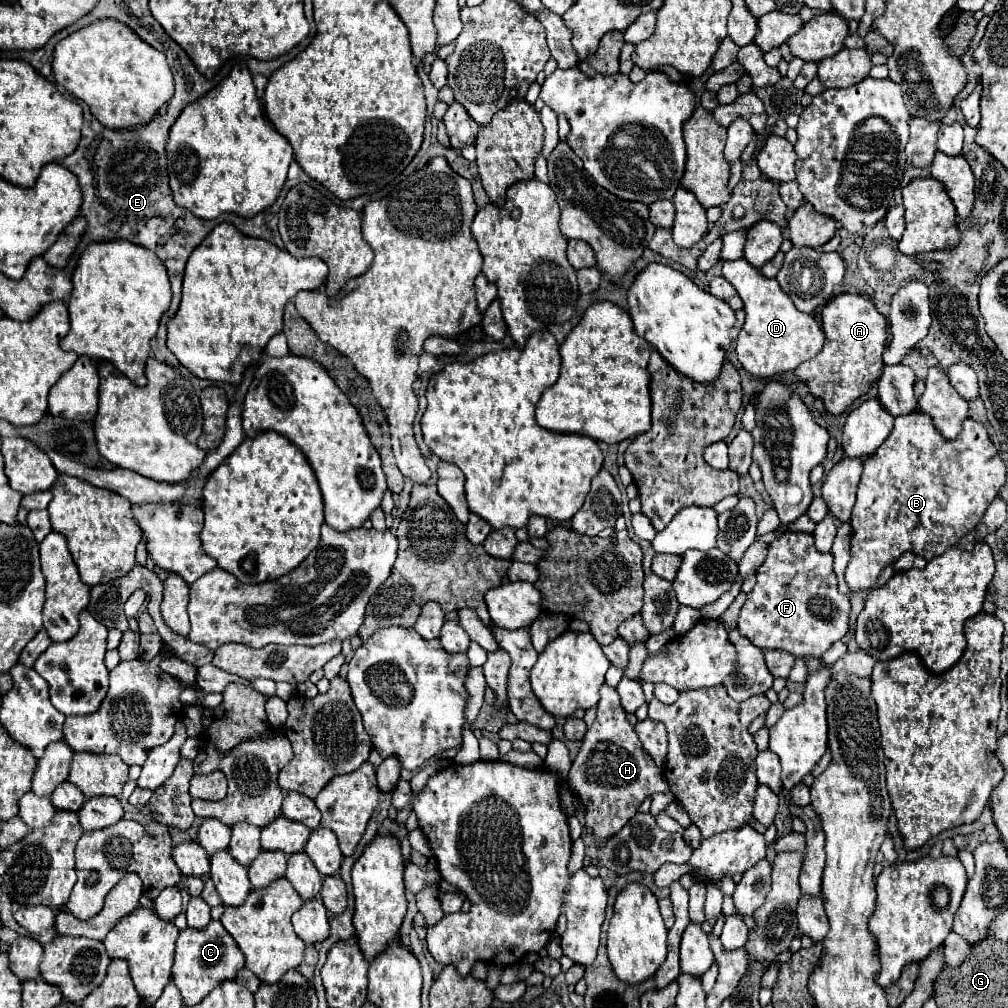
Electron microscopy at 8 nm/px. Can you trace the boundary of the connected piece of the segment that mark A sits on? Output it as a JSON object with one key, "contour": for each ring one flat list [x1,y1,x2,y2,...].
{"contour":[[844,292,834,296,822,310,822,330,826,334,822,352,800,364,794,374,796,382,806,382,810,394,824,402,828,414,840,416,856,398,864,396,884,372,882,352,888,342,886,318,876,310,872,300,858,292]]}

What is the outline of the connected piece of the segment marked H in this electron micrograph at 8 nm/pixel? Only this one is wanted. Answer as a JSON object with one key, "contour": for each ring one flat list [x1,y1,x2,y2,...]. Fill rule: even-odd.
{"contour":[[606,684,600,688,596,720,588,728,578,756,572,762,568,782,582,802,586,826,592,828,594,840,598,844,606,842,606,838,620,832,622,826,638,812,640,804,646,798,668,790,662,768,658,768,654,760,648,754,644,754,636,730,626,720,626,712,620,706,616,688,610,688]]}

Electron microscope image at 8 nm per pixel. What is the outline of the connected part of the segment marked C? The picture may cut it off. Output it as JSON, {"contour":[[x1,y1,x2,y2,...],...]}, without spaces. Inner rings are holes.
{"contour":[[216,920,204,930,186,928,176,940,176,956,172,966,172,980,178,986,184,1006,196,1006,208,992,226,980,234,980,238,970,244,968,244,954,238,950,234,938]]}

